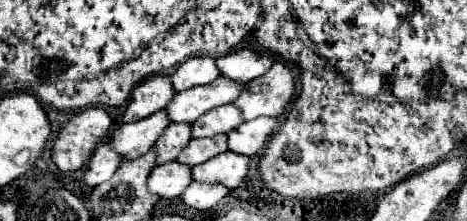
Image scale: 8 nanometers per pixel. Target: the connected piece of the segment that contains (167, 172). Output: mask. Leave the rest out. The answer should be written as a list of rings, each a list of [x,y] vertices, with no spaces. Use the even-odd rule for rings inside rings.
[[[175,161],[155,165],[147,179],[147,191],[161,199],[177,199],[191,181],[191,169],[185,165],[177,165]]]

